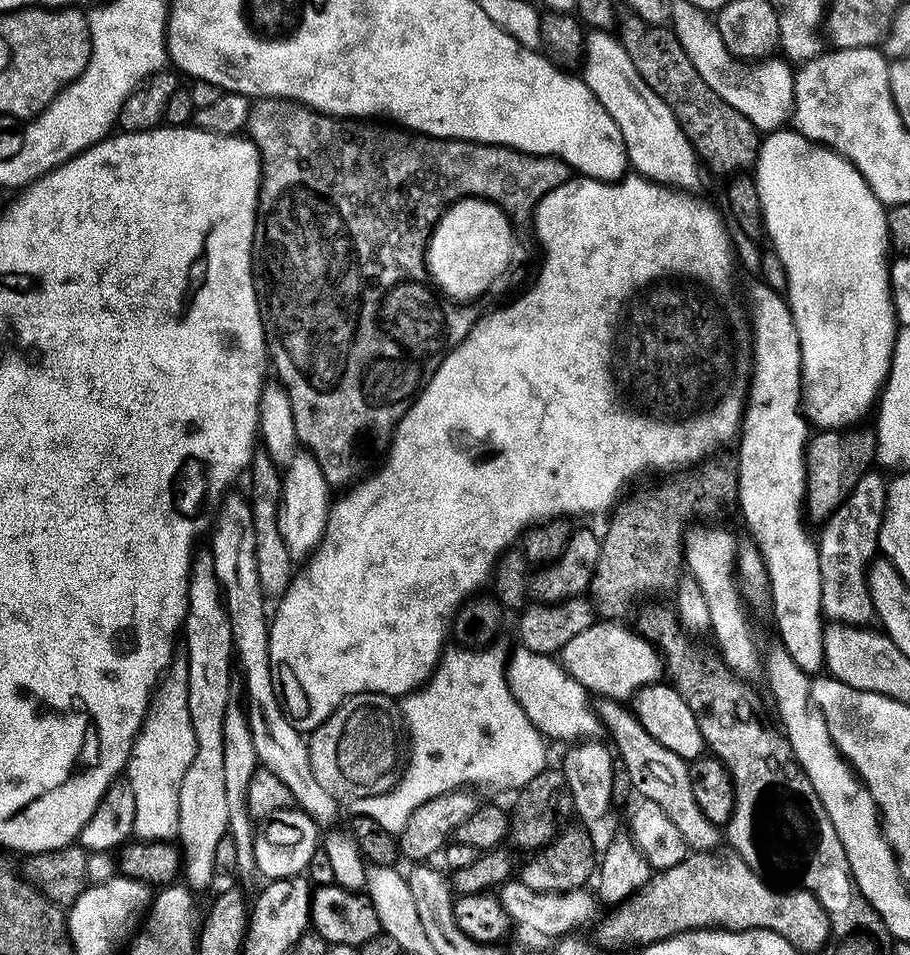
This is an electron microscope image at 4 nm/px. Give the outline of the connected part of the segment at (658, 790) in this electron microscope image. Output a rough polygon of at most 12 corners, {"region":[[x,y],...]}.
{"region":[[628,700],[591,705],[636,796],[662,806],[689,849],[722,832],[698,810],[689,761],[638,722]]}

